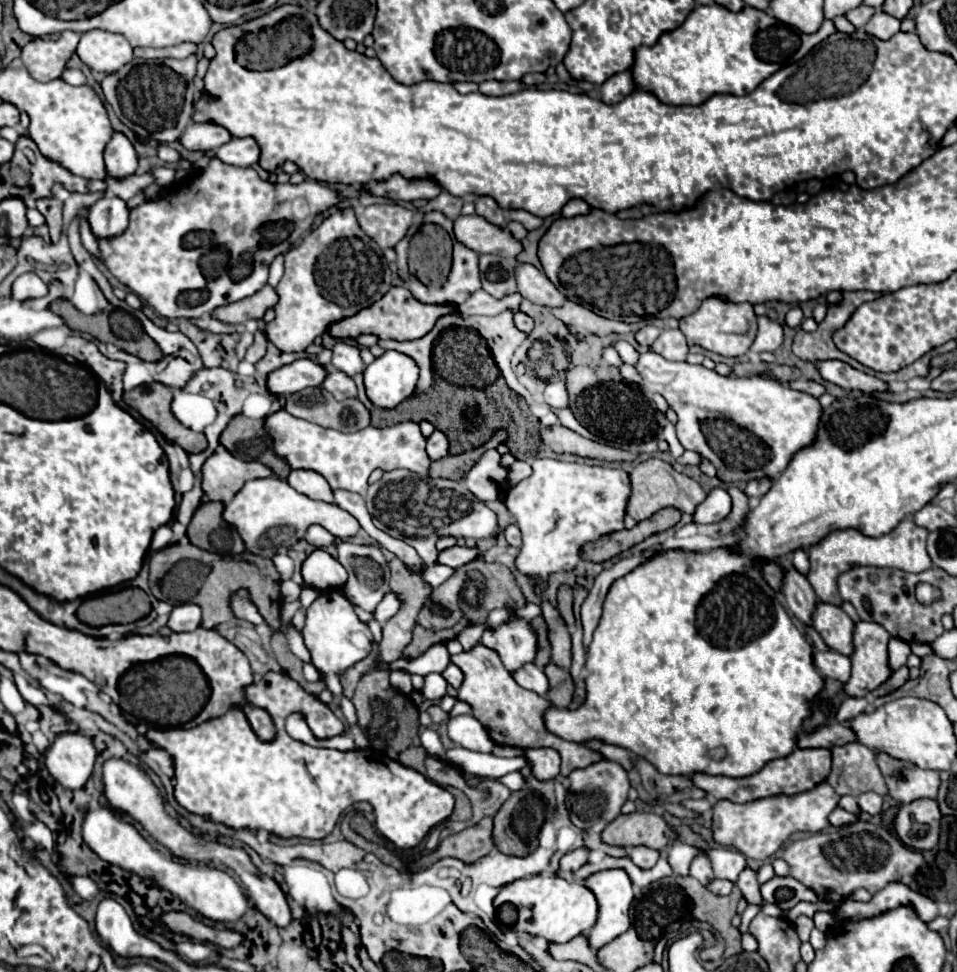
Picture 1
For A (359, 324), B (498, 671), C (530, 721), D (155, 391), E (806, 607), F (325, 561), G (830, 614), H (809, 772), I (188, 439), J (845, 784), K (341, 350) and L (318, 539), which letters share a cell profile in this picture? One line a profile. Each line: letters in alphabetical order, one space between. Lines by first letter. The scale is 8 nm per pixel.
A
B C
D I
E
F
G
H
J
K
L

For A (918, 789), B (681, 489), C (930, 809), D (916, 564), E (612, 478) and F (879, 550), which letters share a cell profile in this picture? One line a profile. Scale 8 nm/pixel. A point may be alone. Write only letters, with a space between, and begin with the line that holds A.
A
B
C
D F
E

